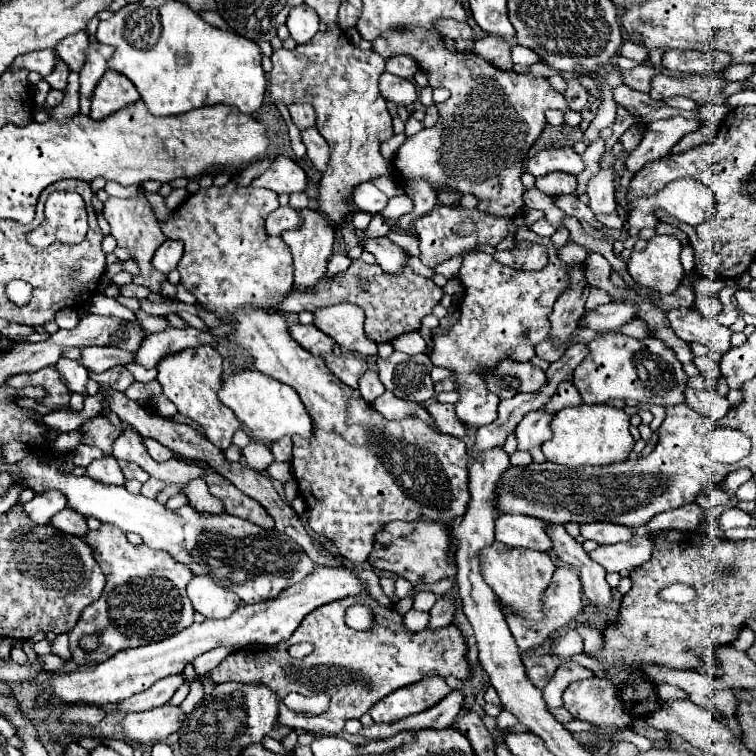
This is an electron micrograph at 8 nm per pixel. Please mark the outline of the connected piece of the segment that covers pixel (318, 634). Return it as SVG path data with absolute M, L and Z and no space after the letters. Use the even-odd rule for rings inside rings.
M368 593L360 597L346 597L340 601L332 601L314 609L294 631L294 643L308 641L314 645L314 651L304 659L294 659L288 655L288 645L280 643L274 647L250 645L248 649L240 649L224 659L216 669L212 669L210 681L214 685L236 681L236 683L260 683L270 687L280 697L280 715L278 723L290 729L304 729L310 733L330 733L336 735L344 729L346 719L360 719L376 701L386 697L388 693L416 683L428 675L440 677L458 677L466 679L470 675L468 663L464 661L466 643L462 633L454 627L442 629L422 629L418 633L410 633L404 629L402 615L394 609L380 607ZM350 605L366 605L374 615L374 629L356 631L344 623L346 609ZM290 693L314 695L326 693L332 697L330 709L318 717L302 715L290 711L282 699Z

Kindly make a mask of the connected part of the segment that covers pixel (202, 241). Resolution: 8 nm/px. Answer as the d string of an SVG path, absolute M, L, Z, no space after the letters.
M230 181L224 187L200 189L190 195L162 223L162 231L168 239L184 243L184 257L178 263L182 277L180 283L208 311L212 309L214 313L220 313L224 323L236 321L236 333L230 335L230 339L254 357L254 367L258 371L296 389L304 407L312 415L316 427L314 439L306 441L296 437L292 457L292 473L296 475L294 479L300 495L306 501L308 525L314 533L330 539L342 557L360 563L368 559L376 531L390 521L416 521L424 513L424 517L432 517L434 521L452 523L456 517L464 515L470 499L466 471L468 453L460 439L438 433L426 421L420 421L420 417L404 417L400 421L384 419L360 397L358 389L348 389L348 385L340 383L324 365L322 357L310 355L290 337L282 315L266 309L268 305L278 303L280 297L292 289L290 249L280 237L268 237L264 231L264 221L274 209L278 209L278 195L274 191L252 185L238 187Z

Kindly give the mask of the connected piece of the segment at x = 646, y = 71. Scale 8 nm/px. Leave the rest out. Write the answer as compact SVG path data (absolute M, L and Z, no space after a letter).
M642 63L642 65L634 67L632 71L622 71L622 75L624 75L624 83L628 87L642 91L642 93L648 93L652 77L656 75L656 69L650 63Z

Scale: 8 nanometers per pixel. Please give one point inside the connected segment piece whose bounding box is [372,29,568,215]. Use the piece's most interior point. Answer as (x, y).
(479, 144)

